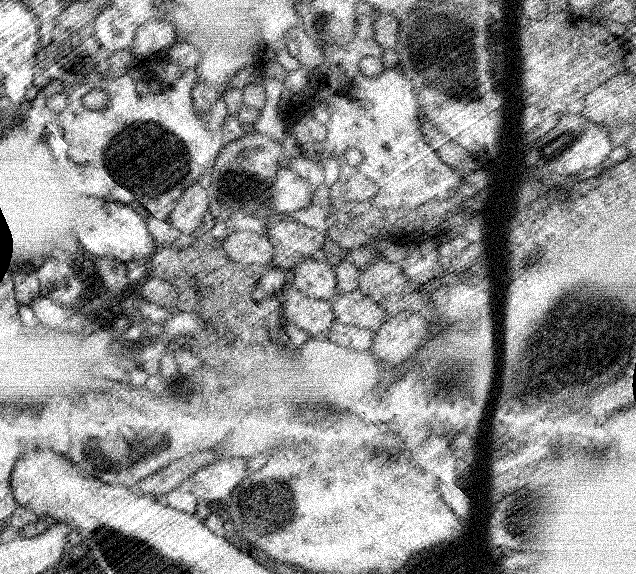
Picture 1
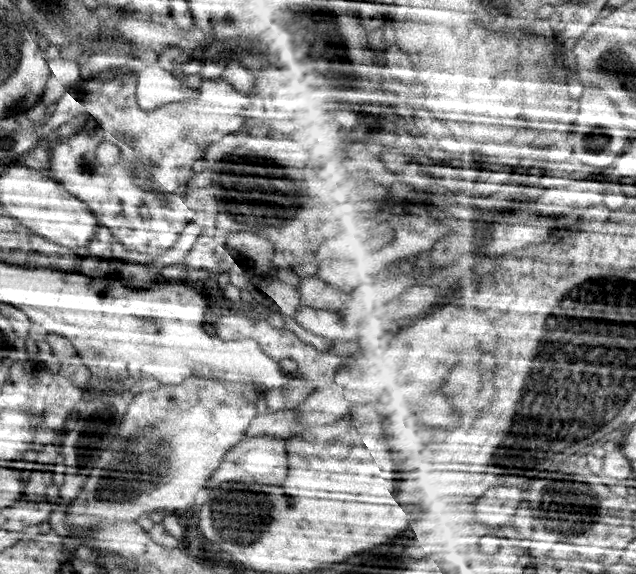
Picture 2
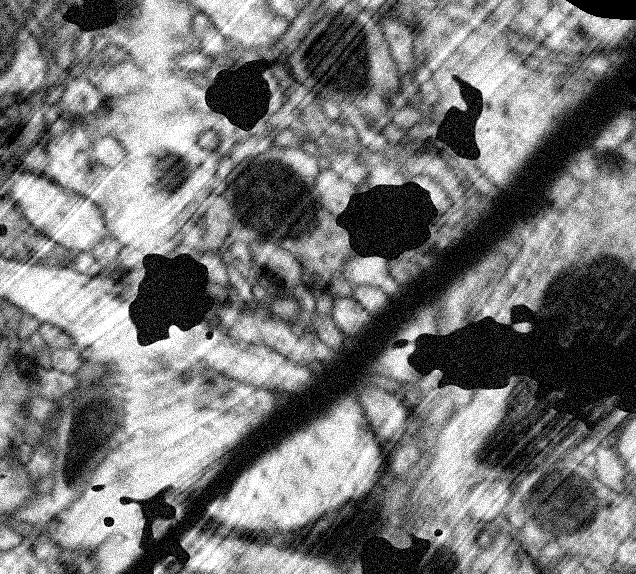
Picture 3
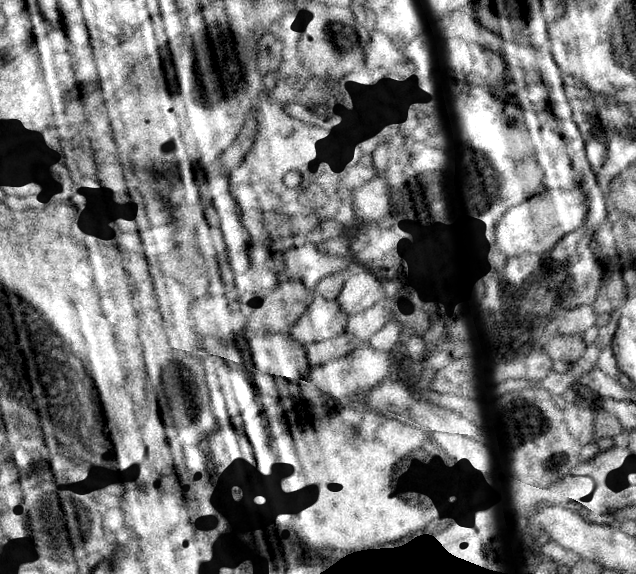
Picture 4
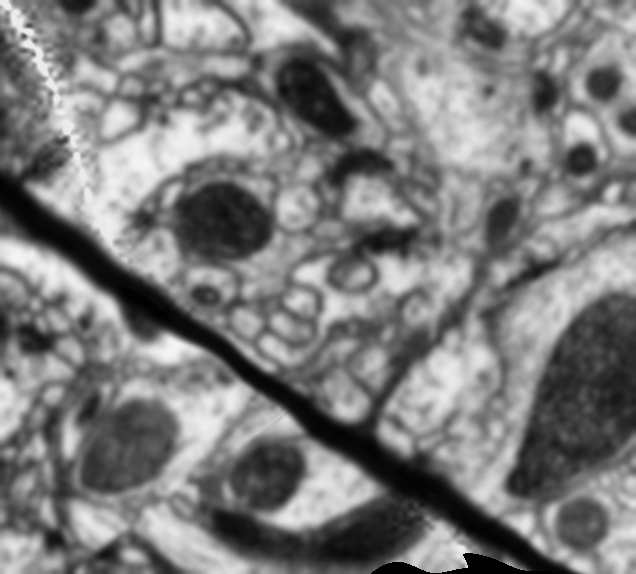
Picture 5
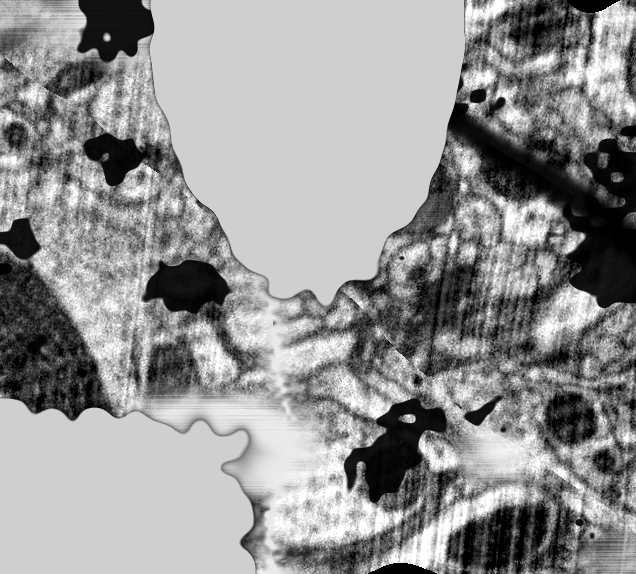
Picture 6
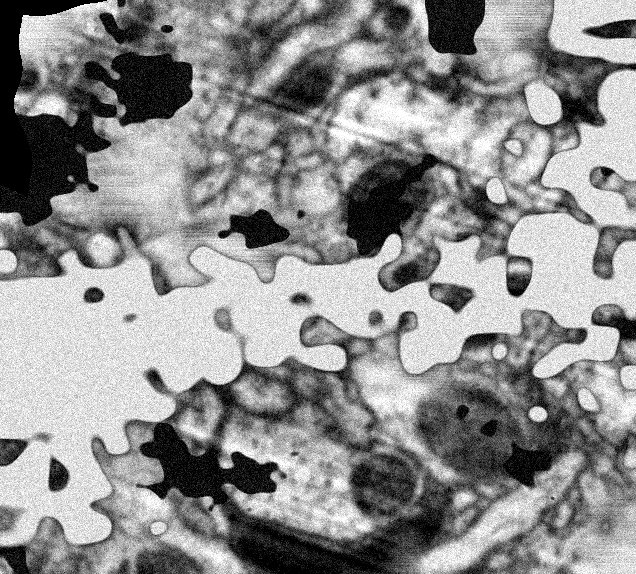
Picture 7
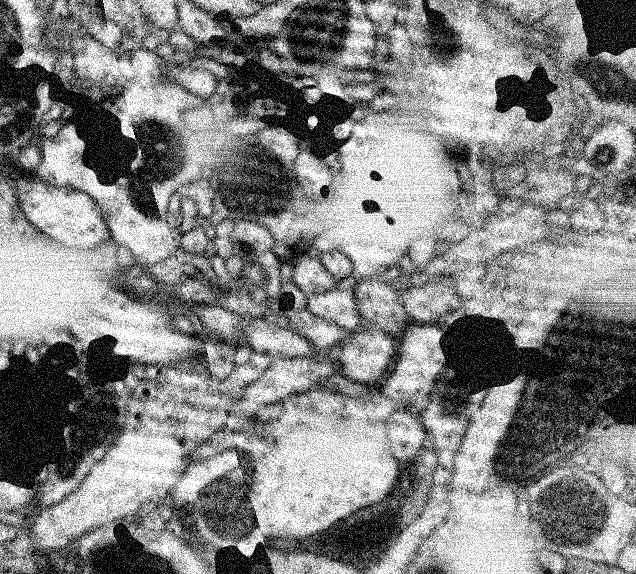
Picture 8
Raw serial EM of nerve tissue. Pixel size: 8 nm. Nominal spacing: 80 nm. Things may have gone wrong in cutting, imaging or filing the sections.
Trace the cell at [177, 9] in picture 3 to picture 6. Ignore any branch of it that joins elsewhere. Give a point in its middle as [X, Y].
[475, 77]

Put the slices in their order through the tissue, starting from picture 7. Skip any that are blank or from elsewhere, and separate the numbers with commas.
7, 5, 2, 3, 8, 6, 4, 1

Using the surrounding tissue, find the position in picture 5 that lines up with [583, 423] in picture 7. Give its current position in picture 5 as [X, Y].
[31, 433]

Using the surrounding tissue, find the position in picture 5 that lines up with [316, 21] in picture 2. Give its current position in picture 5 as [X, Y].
[295, 56]

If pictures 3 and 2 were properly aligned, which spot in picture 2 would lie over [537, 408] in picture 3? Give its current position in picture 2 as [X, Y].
[540, 411]

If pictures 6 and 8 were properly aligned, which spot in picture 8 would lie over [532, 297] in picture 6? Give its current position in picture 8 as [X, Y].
[141, 307]

